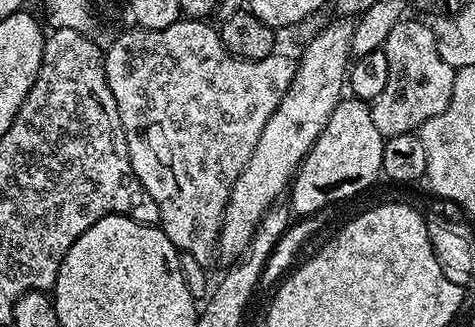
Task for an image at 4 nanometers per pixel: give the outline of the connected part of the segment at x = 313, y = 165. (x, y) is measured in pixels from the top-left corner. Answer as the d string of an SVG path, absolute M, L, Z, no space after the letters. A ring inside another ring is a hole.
M353 96L341 99L338 107L334 107L330 119L326 119L322 135L318 135L290 182L291 212L296 215L316 214L327 210L327 205L335 201L356 197L363 189L370 188L376 176L379 178L382 173L385 140L378 127L374 127L369 102L359 101Z

